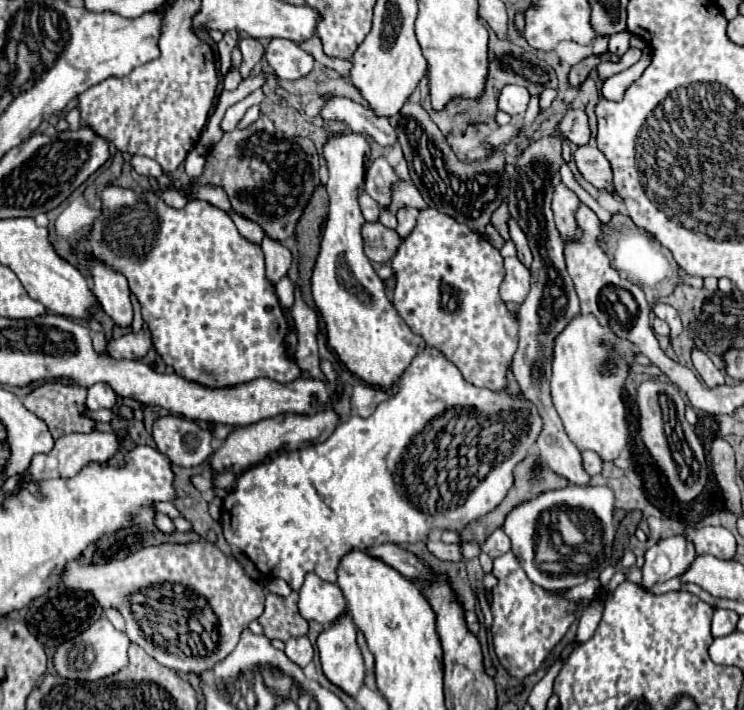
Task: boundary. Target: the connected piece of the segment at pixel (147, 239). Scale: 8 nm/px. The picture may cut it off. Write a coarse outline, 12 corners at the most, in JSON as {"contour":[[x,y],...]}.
{"contour":[[107,186],[87,250],[209,388],[293,382],[263,250],[203,200]]}

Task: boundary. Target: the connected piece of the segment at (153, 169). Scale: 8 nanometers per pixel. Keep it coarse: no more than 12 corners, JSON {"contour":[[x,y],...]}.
{"contour":[[133,156],[131,166],[137,174],[159,178],[161,166],[147,156]]}

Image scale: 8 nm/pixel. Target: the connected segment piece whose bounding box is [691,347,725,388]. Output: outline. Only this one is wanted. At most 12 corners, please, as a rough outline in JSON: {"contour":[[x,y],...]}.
{"contour":[[695,347],[691,359],[708,388],[725,384],[724,375]]}

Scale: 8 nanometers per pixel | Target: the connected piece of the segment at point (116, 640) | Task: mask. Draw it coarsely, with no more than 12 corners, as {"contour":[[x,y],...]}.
{"contour":[[103,616],[55,650],[55,670],[99,680],[127,666],[131,640]]}

